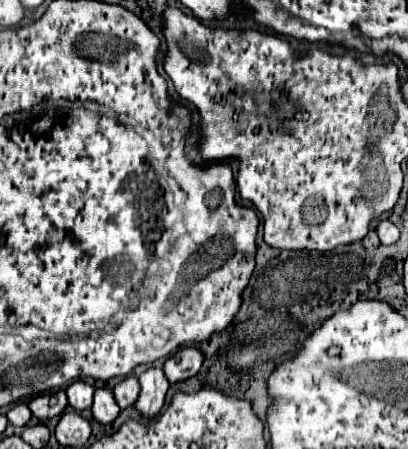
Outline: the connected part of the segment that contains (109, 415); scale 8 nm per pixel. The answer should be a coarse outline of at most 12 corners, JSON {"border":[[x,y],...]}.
{"border":[[110,389],[94,393],[92,417],[110,425],[120,413]]}

